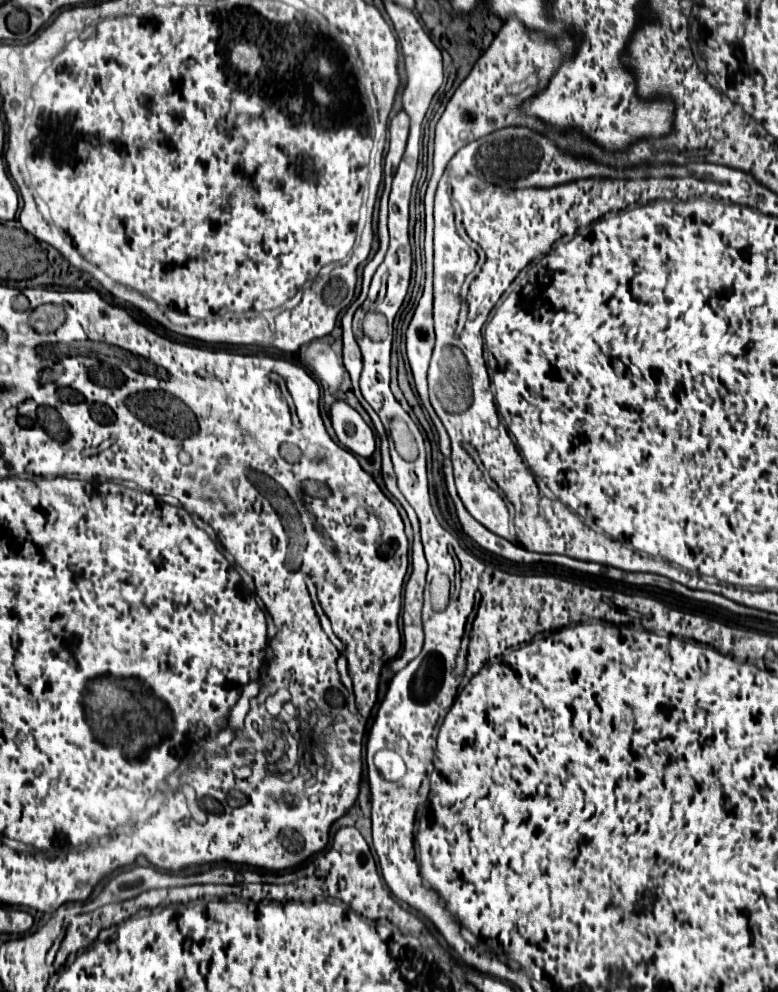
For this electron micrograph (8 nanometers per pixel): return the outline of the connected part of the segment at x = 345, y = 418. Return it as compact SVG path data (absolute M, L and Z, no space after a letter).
M334 402L330 408L332 428L340 440L340 444L352 450L356 456L372 456L374 452L374 432L362 420L362 416L350 408L346 402Z

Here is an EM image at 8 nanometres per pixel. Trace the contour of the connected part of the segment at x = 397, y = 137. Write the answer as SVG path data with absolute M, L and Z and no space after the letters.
M400 110L392 122L390 122L390 148L388 154L384 158L384 176L386 176L386 184L392 182L392 176L400 164L400 158L404 154L404 144L408 138L408 114L404 110Z

